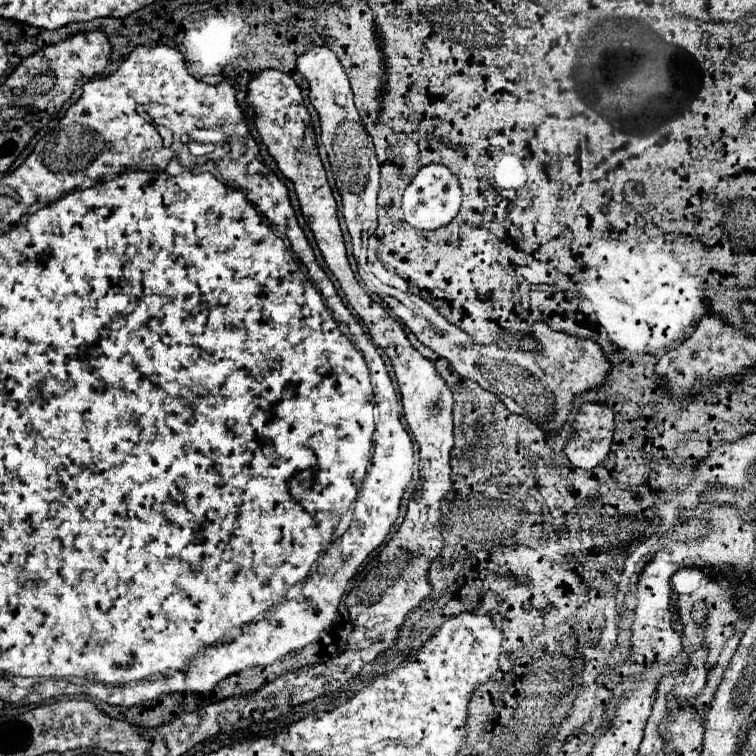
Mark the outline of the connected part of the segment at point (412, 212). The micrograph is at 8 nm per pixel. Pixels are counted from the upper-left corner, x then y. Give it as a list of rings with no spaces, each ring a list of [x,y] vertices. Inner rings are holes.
[[[441,163],[423,165],[419,173],[413,177],[409,187],[403,193],[403,219],[409,225],[415,225],[417,229],[439,229],[445,227],[457,213],[461,205],[461,185],[459,177],[451,173],[449,167]]]

